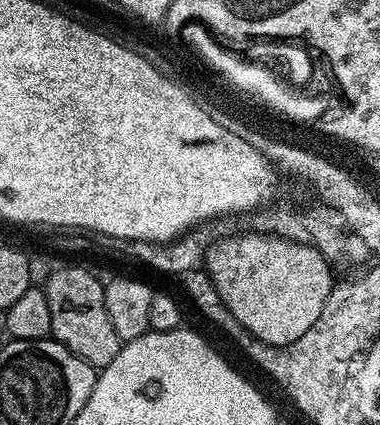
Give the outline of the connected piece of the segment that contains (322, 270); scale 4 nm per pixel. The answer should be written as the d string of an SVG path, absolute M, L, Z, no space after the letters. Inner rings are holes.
M248 234L245 238L221 237L216 245L211 247L210 251L208 251L206 273L210 275L212 283L218 288L218 292L222 296L226 308L230 308L230 312L234 312L236 319L238 319L254 337L271 346L288 346L291 342L298 341L302 336L306 336L306 332L310 332L314 320L318 320L318 316L322 316L322 308L326 304L326 300L330 296L334 285L334 279L332 279L332 271L334 270L329 261L319 253L315 246L305 244L303 241L292 241L292 239L287 236L275 237L276 238L271 238L268 234Z

